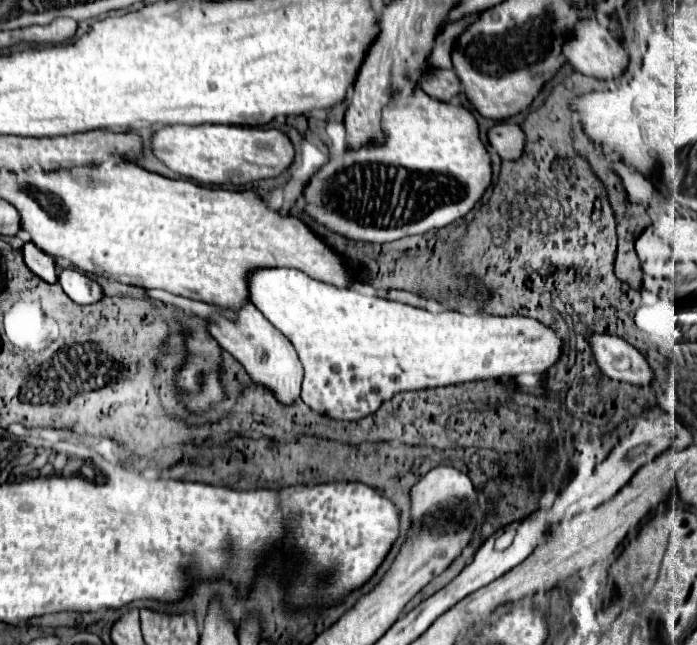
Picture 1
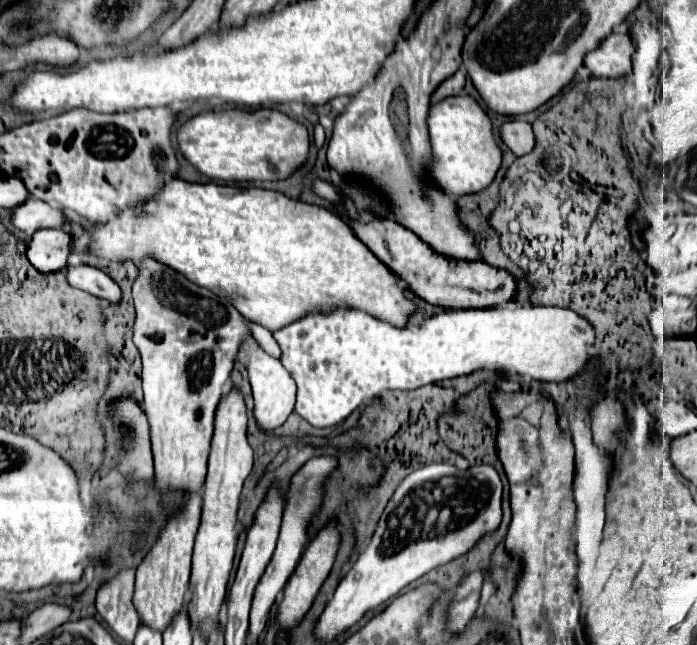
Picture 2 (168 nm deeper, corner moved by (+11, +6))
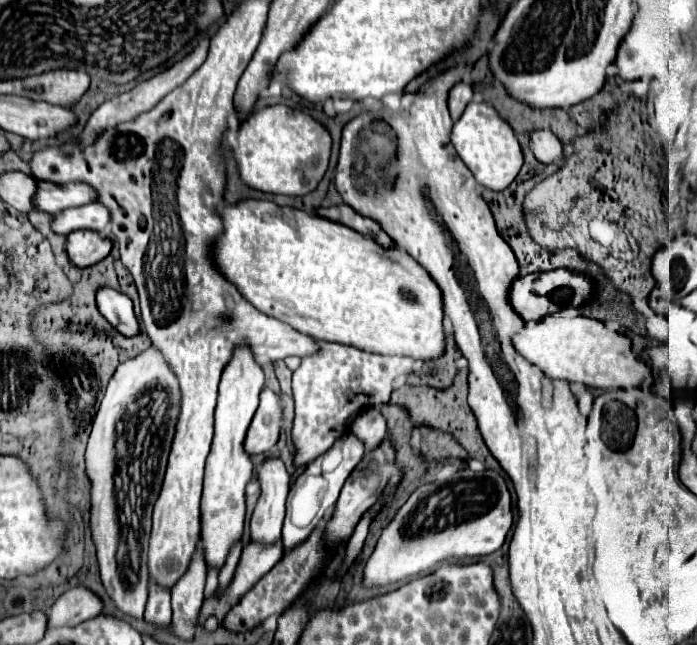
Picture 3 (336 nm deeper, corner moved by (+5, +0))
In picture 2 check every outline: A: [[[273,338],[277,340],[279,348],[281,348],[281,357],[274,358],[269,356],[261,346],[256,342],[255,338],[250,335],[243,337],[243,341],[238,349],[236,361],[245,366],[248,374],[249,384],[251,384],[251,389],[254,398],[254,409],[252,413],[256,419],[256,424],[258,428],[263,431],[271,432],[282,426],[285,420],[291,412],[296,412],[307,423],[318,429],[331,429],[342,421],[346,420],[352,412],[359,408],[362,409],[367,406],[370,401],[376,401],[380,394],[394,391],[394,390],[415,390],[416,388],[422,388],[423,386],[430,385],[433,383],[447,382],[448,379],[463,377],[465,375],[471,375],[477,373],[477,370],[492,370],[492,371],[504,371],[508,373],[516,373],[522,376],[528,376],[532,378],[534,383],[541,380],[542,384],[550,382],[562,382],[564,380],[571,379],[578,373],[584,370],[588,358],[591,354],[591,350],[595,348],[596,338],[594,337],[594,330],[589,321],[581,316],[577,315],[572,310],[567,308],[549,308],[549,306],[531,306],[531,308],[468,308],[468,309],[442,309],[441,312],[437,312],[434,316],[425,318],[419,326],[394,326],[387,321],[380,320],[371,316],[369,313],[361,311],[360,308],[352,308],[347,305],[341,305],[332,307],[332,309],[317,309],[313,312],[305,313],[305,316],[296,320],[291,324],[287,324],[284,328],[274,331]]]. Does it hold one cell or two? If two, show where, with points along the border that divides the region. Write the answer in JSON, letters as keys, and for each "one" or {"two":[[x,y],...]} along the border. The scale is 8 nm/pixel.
{"A":{"two":[[280,359],[280,363],[290,373],[295,383],[294,410]]}}

